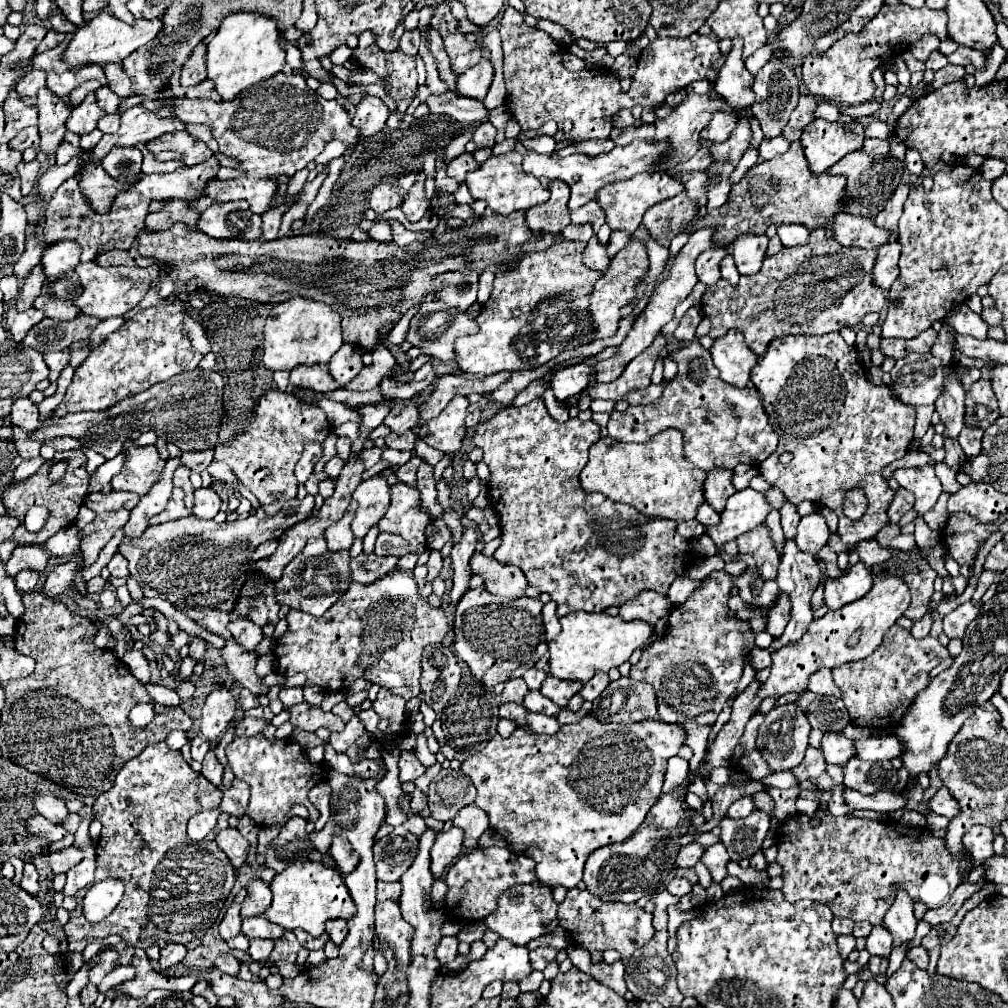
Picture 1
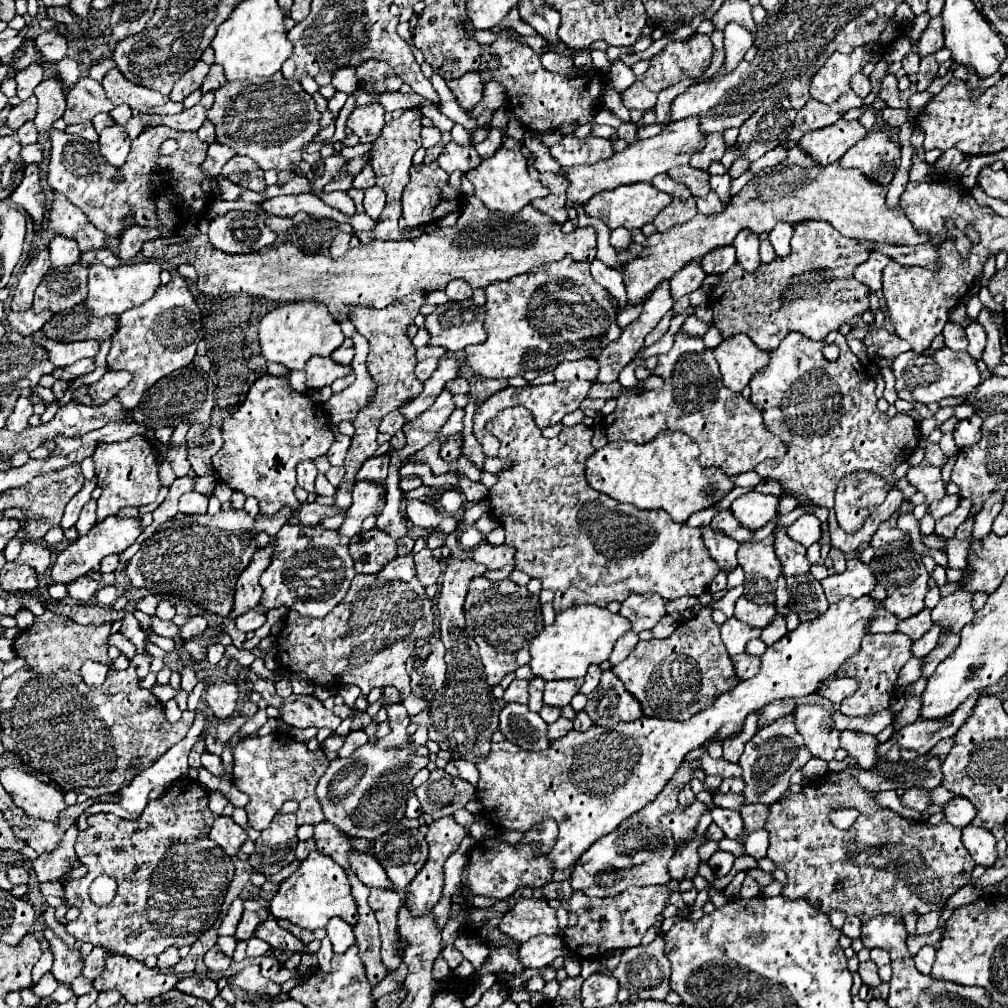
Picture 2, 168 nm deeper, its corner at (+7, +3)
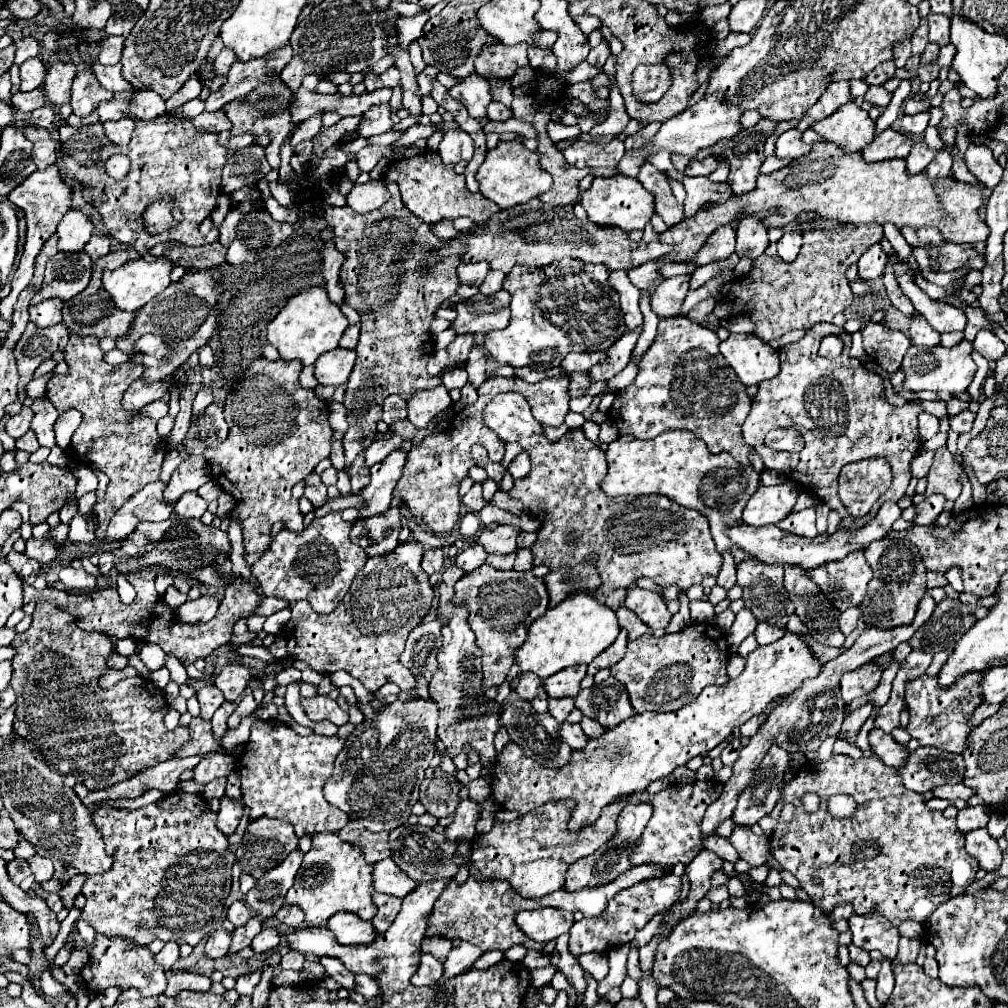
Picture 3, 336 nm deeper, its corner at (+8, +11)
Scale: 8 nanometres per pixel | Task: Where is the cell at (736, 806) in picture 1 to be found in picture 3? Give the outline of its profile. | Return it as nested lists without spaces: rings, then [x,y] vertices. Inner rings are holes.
[[[734,828],[730,842],[738,850],[740,858],[752,868],[766,864],[770,858],[770,840],[766,836],[756,836],[750,828]]]

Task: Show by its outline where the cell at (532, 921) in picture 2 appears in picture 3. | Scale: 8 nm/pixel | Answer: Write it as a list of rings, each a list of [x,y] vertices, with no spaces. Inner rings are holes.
[[[538,908],[538,910],[520,912],[516,916],[516,924],[522,928],[522,932],[528,938],[536,942],[550,942],[572,928],[574,916],[572,912],[558,908]]]

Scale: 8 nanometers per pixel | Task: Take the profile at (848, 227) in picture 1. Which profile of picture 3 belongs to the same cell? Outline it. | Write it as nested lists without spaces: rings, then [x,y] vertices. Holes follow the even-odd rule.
[[[946,242],[944,248],[940,248],[940,272],[952,272],[962,266],[968,266],[970,270],[982,270],[984,264],[984,254],[978,254],[970,244]]]

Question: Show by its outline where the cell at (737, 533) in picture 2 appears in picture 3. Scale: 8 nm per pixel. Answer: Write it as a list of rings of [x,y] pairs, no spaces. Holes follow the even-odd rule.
[[[884,502],[880,506],[876,518],[870,520],[868,524],[864,524],[862,528],[838,528],[834,534],[820,534],[814,540],[802,538],[802,536],[790,536],[784,530],[780,530],[778,526],[752,528],[748,524],[728,528],[728,536],[730,536],[730,540],[734,540],[734,544],[740,544],[740,548],[752,552],[752,556],[756,556],[758,560],[764,560],[766,564],[782,564],[782,566],[788,564],[788,566],[800,566],[800,568],[808,570],[808,568],[816,568],[826,562],[832,562],[832,560],[844,560],[844,556],[848,556],[850,552],[866,550],[870,546],[870,542],[882,540],[886,536],[886,532],[892,528],[894,520],[898,520],[900,516],[902,516],[902,508],[896,502]]]

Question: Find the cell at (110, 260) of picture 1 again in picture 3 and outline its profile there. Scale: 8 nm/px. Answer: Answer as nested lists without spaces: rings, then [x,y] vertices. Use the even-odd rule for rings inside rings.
[[[94,234],[90,238],[90,242],[86,244],[84,252],[88,252],[88,256],[92,260],[98,260],[98,258],[106,256],[110,252],[110,238],[108,236],[102,236],[102,234]]]

